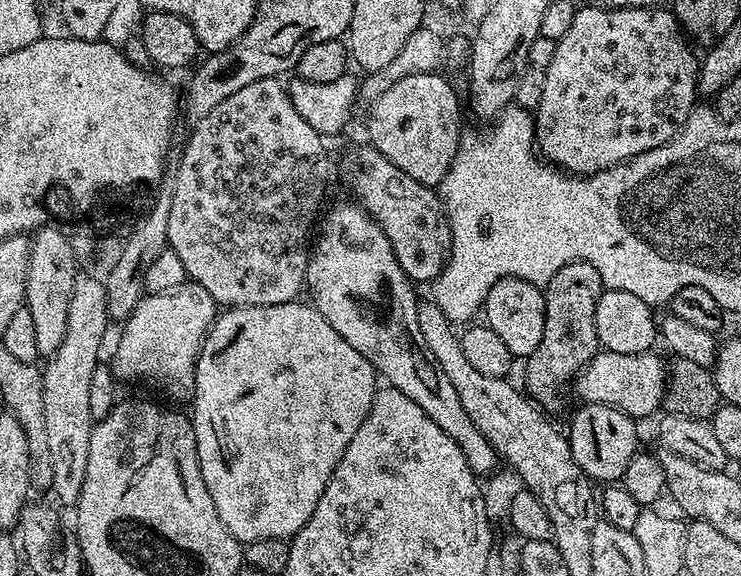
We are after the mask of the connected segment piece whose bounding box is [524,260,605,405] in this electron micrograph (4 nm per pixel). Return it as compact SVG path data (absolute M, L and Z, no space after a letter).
M581 260L562 266L562 270L550 278L543 289L546 330L542 330L542 342L538 342L538 350L527 357L528 369L524 372L528 379L527 391L533 401L541 405L550 403L559 394L560 387L563 384L571 385L601 351L598 330L594 326L594 310L603 291L605 286L598 270Z

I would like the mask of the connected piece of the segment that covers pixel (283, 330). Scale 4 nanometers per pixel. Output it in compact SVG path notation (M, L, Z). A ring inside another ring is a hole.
M293 302L290 304L271 304L270 306L246 306L245 308L229 307L217 315L212 323L204 344L200 347L196 363L196 389L190 401L190 419L196 435L198 446L198 462L202 470L202 482L206 482L206 490L210 490L210 498L214 498L214 510L218 510L218 518L234 534L241 545L258 542L262 538L278 538L291 541L293 536L310 522L310 514L314 514L314 506L318 506L318 498L322 498L322 490L326 490L326 482L330 482L332 472L338 466L346 446L350 446L350 438L358 434L358 426L370 414L370 406L378 391L376 371L322 318L317 308L311 303Z

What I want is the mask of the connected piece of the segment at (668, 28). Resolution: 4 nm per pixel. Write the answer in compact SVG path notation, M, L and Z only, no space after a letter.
M657 6L655 8L593 8L577 7L574 22L566 34L556 41L554 58L550 66L544 69L546 87L542 93L542 102L534 110L536 126L536 147L539 155L547 163L569 173L592 176L596 172L606 172L623 160L634 158L646 150L654 150L654 146L662 146L678 134L678 130L686 122L686 118L698 104L698 56L692 53L693 45L682 35L680 23L672 13L671 7Z

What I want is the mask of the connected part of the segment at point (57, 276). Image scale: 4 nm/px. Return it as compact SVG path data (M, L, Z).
M41 226L35 229L28 245L24 302L30 310L30 318L34 318L34 339L44 358L51 358L58 346L62 346L62 337L66 334L66 317L70 311L70 294L74 294L74 282L78 275L78 261L71 250L68 235L67 231L59 232L56 228Z

